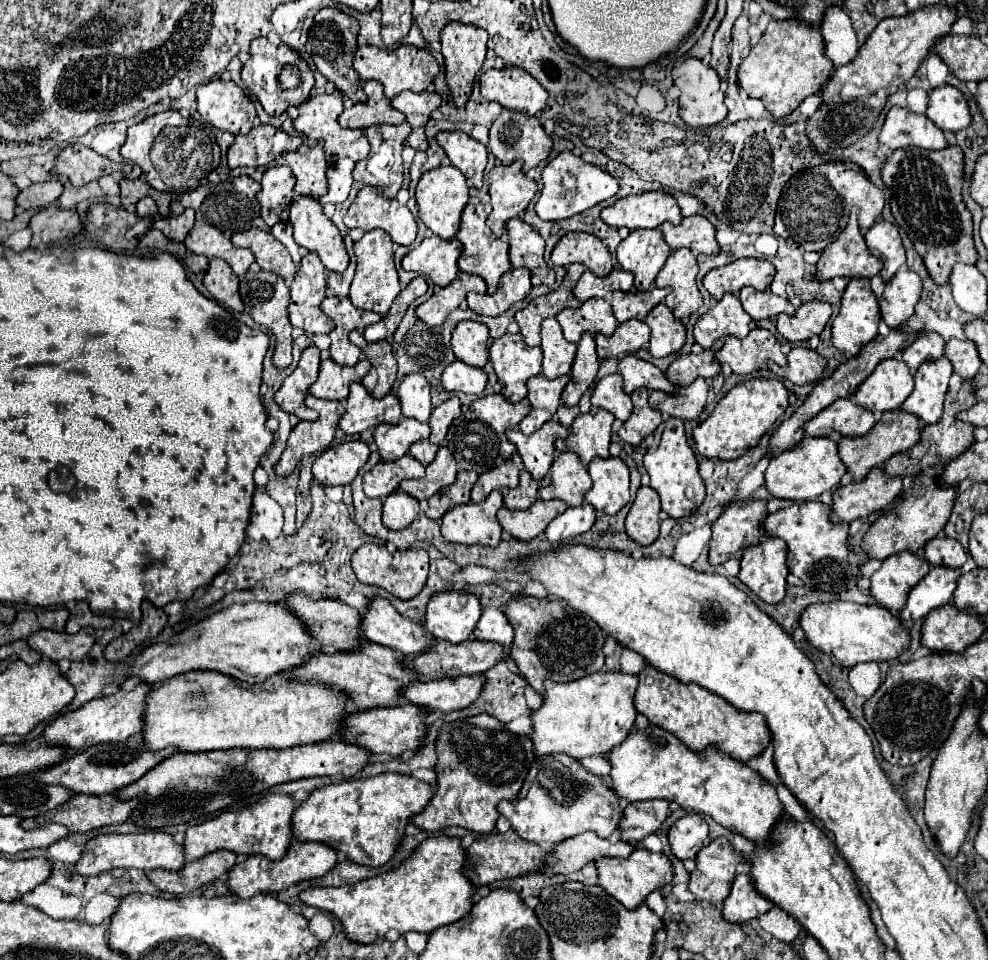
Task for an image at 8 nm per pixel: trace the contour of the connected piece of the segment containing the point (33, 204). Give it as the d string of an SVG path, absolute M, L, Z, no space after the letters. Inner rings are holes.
M58 180L38 182L38 184L32 184L26 190L22 190L16 198L16 204L24 210L28 210L28 208L46 208L54 200L58 200L60 194L62 194L62 182L58 182Z

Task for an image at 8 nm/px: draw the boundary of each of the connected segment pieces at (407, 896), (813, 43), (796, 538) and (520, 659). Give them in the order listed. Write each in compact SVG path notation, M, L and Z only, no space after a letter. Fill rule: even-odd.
M426 838L398 868L390 872L362 880L354 886L306 888L300 892L300 900L334 914L352 942L378 942L392 928L400 934L410 930L430 934L440 926L460 920L472 908L472 884L464 876L462 866L464 848L460 846L460 838Z
M770 20L760 42L742 60L738 84L748 96L760 98L766 110L780 120L794 112L806 96L818 94L826 86L832 68L832 62L824 54L824 40L818 28L804 24L804 20Z
M794 502L788 508L782 508L774 514L768 514L764 520L764 530L772 538L780 538L788 546L788 568L794 576L798 576L806 586L840 594L856 584L860 574L858 566L848 564L848 526L846 524L832 524L828 520L830 508L820 502Z
M518 594L502 604L502 612L514 626L516 634L510 656L514 658L520 674L538 694L544 694L544 680L572 682L602 670L606 658L602 652L606 634L600 632L600 626L594 620L588 620L582 612L568 608L562 600L542 600Z

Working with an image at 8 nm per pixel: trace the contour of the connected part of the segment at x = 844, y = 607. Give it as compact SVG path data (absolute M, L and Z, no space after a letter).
M844 600L834 602L820 602L808 606L800 616L802 630L808 642L828 654L834 662L844 668L856 666L860 662L884 662L900 656L910 646L910 636L900 620L892 616L886 608L874 606L860 606Z

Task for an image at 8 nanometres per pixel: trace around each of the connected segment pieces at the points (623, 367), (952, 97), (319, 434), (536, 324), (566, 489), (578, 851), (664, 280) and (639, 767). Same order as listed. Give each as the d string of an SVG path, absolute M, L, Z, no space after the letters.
M626 356L618 364L618 372L624 378L624 392L632 394L636 388L648 388L648 390L662 390L672 394L676 386L672 386L664 372L656 368L654 364L640 360L636 356Z
M950 84L934 88L930 92L926 116L944 132L960 132L972 124L972 114L966 96Z
M312 394L306 396L306 406L316 410L320 416L316 422L298 422L298 426L292 428L286 450L274 466L278 476L290 476L304 456L324 452L334 440L338 420L344 414L344 402L320 400Z
M572 264L558 290L534 298L532 302L528 302L528 306L524 306L522 310L516 312L516 322L520 326L520 332L524 334L524 342L528 346L540 346L540 324L544 318L556 316L564 308L580 306L580 300L576 300L572 290L584 270L586 268L582 264Z
M562 452L552 468L552 484L538 490L542 500L564 500L568 506L580 506L584 502L586 490L592 486L586 466L574 452Z
M584 832L584 834L578 834L576 838L568 838L556 844L544 864L544 870L552 874L572 874L580 870L584 864L594 862L596 858L602 858L602 856L628 858L632 850L634 850L632 844L624 840L610 844L608 840L598 838L594 832Z
M688 248L674 250L656 276L658 288L670 288L664 304L676 318L686 318L702 306L702 294L696 286L698 262Z
M652 724L646 730L632 730L622 744L606 754L606 758L612 766L610 782L618 798L626 798L628 802L654 798L676 802L688 812L714 818L724 828L738 832L756 844L764 844L772 826L784 816L774 786L764 782L754 770L716 750L714 754L694 752L672 732Z

